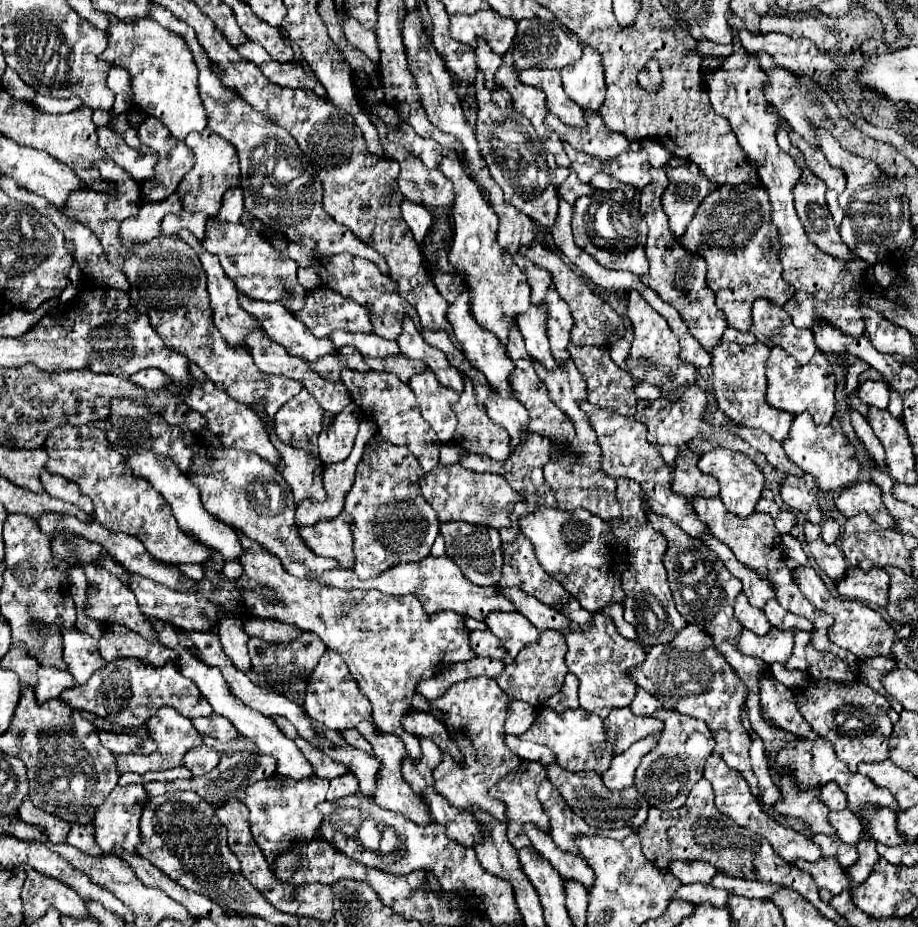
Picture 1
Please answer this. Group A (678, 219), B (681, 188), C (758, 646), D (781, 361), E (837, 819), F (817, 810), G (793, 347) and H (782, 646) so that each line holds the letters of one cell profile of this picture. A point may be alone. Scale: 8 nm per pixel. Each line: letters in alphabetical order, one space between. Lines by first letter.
A B
C H
D
E
F
G

